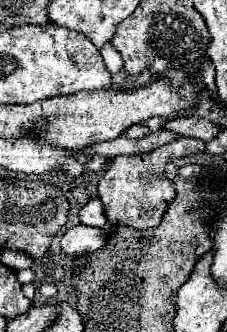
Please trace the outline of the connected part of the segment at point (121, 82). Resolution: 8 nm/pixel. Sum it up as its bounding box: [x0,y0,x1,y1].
[112,70,156,88]

